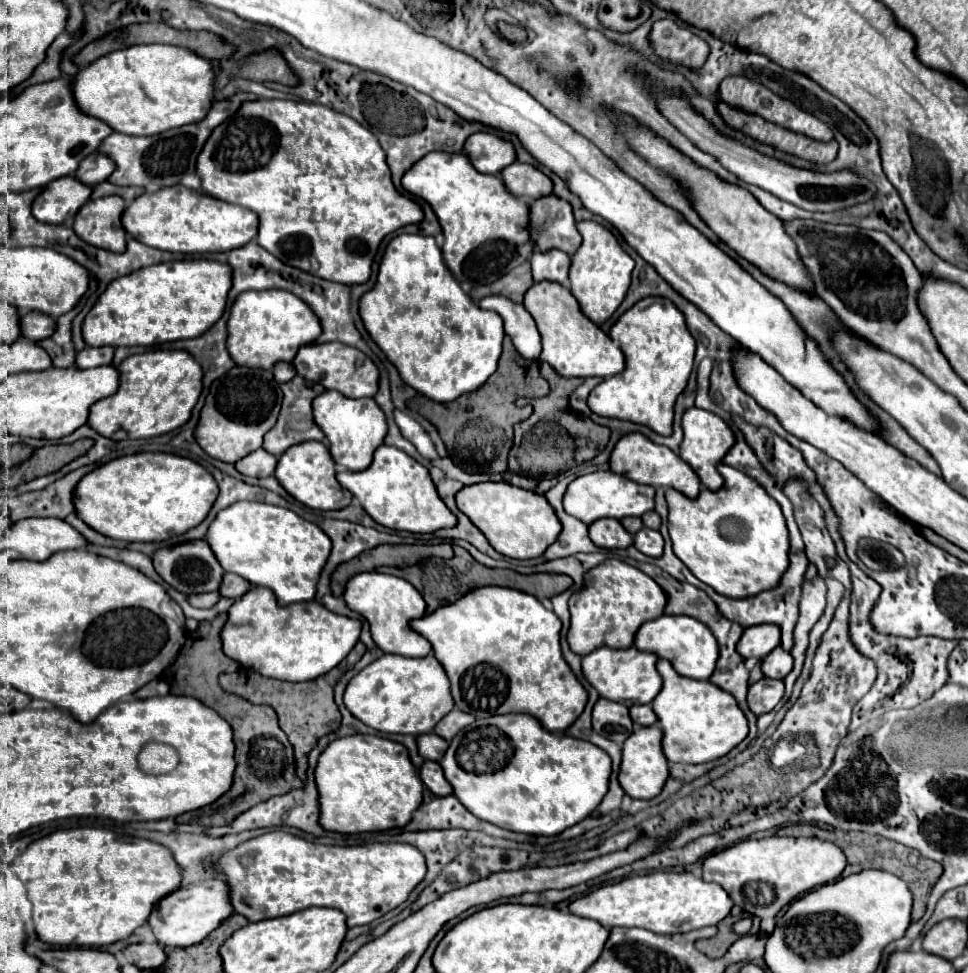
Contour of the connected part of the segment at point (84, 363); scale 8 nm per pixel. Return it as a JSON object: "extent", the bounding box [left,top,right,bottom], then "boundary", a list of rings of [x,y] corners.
{"extent":[77,345,115,369],"boundary":[[[105,345],[105,347],[87,347],[77,353],[77,367],[79,369],[91,369],[99,365],[109,365],[113,361],[115,347]]]}

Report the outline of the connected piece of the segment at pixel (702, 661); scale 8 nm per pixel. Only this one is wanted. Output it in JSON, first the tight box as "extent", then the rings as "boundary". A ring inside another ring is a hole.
{"extent":[635,615,719,681],"boundary":[[[661,615],[655,621],[643,623],[635,635],[635,647],[639,651],[649,651],[649,653],[655,653],[657,657],[671,661],[673,669],[679,675],[701,679],[701,681],[711,677],[719,657],[717,639],[709,631],[709,627],[687,615]]]}

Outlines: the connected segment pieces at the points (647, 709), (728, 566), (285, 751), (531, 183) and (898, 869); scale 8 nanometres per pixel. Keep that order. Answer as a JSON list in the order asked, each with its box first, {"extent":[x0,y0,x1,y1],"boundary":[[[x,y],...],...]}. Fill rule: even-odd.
[{"extent":[629,705,657,725],"boundary":[[[633,705],[629,709],[629,713],[637,725],[655,725],[657,723],[657,717],[655,717],[655,711],[651,709],[651,705]]]},{"extent":[665,465,789,597],"boundary":[[[719,465],[717,467],[719,473],[723,475],[725,483],[719,491],[711,491],[711,489],[701,489],[701,493],[691,499],[687,495],[683,495],[681,491],[675,489],[665,489],[665,497],[667,497],[667,505],[669,505],[669,535],[673,541],[673,551],[675,555],[687,565],[687,569],[705,585],[713,587],[717,593],[725,595],[725,597],[753,597],[765,589],[773,589],[783,573],[789,567],[789,531],[787,531],[787,523],[781,511],[781,505],[771,499],[767,495],[767,491],[749,475],[729,467],[729,465]],[[721,519],[737,519],[737,523],[743,525],[743,541],[733,539],[733,537],[723,537],[719,533],[719,521]]]},{"extent":[165,613,303,827],"boundary":[[[225,613],[217,615],[213,621],[203,621],[197,631],[189,633],[187,643],[181,649],[181,655],[169,667],[169,671],[165,671],[165,677],[171,683],[171,693],[191,695],[191,697],[199,699],[201,703],[215,709],[235,731],[235,745],[237,745],[235,781],[233,781],[233,787],[217,801],[215,813],[199,815],[197,823],[205,825],[205,827],[227,825],[237,815],[255,807],[257,803],[263,803],[275,795],[285,795],[291,789],[303,787],[301,779],[295,775],[293,747],[287,741],[287,735],[281,731],[273,707],[253,705],[239,695],[223,691],[217,683],[219,673],[231,673],[231,671],[239,669],[239,663],[229,659],[221,649],[221,629],[223,629],[225,621],[227,621]]]},{"extent":[501,161,553,201],"boundary":[[[515,161],[503,169],[501,177],[513,195],[525,197],[529,201],[553,193],[553,181],[543,171],[527,163]]]},{"extent":[829,833,943,921],"boundary":[[[829,833],[829,841],[833,841],[835,845],[839,845],[843,849],[843,853],[847,855],[847,867],[843,871],[843,875],[851,875],[851,873],[859,873],[863,869],[881,869],[881,871],[891,871],[893,875],[897,875],[899,879],[903,879],[915,901],[913,901],[913,921],[919,921],[925,915],[925,907],[927,907],[927,899],[929,899],[929,891],[935,885],[935,881],[941,877],[943,867],[937,861],[931,861],[927,857],[923,857],[919,851],[909,849],[901,843],[895,841],[883,841],[881,837],[871,837],[867,833]]]}]

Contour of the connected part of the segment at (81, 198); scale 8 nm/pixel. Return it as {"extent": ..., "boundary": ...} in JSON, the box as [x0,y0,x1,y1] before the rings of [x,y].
{"extent":[33,175,91,223],"boundary":[[[73,175],[55,179],[41,189],[33,201],[33,215],[43,223],[67,223],[91,197],[91,187],[79,183]]]}

